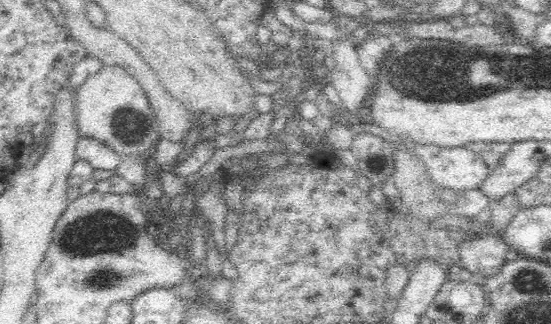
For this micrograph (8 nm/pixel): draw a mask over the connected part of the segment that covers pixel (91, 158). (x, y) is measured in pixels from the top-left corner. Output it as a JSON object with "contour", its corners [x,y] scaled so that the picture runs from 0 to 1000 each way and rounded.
{"contour":[[[147,423],[138,451],[138,494],[154,494],[171,525],[209,531],[221,488],[200,448],[171,426]]]}

